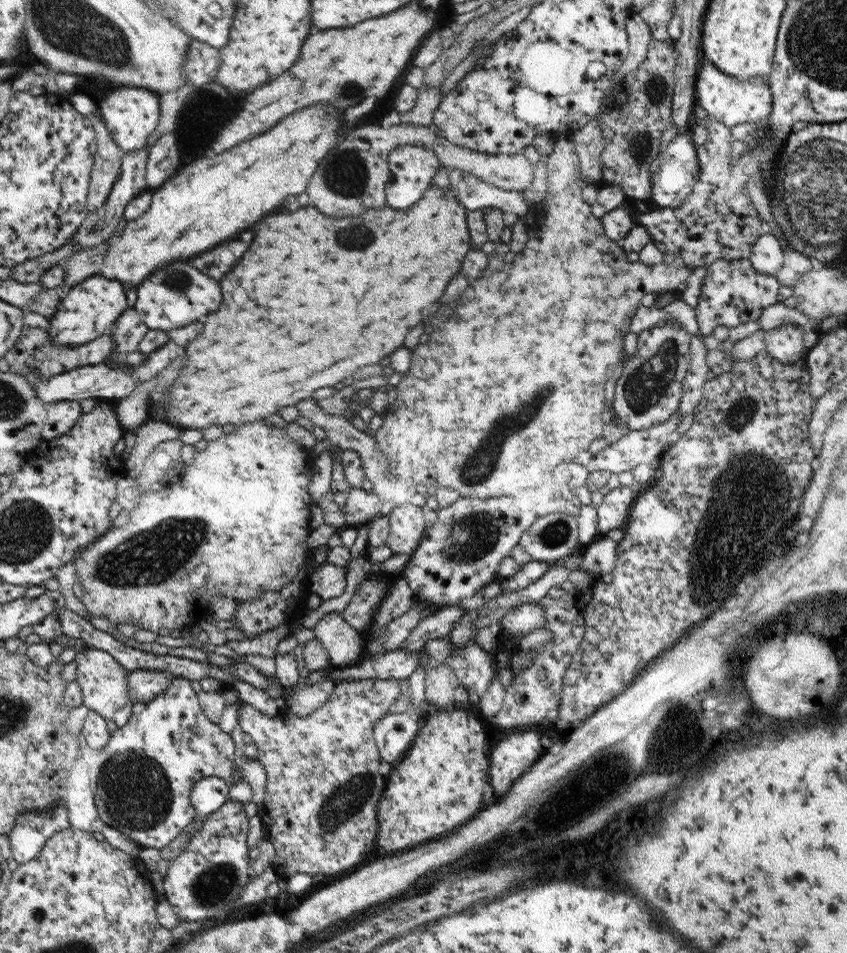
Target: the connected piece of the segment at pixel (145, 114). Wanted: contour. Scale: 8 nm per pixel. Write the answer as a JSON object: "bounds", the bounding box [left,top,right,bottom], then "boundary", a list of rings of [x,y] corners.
{"bounds":[96,86,161,153],"boundary":[[[128,86],[112,87],[96,100],[106,127],[125,153],[142,150],[153,140],[152,136],[161,118],[159,94],[155,91]]]}

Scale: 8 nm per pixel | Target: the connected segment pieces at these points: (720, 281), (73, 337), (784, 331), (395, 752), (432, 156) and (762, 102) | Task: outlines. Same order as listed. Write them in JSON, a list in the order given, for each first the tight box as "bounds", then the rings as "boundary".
[{"bounds":[696,259,786,341],"boundary":[[[718,259],[706,267],[706,278],[702,284],[702,294],[696,304],[696,320],[699,334],[713,341],[718,329],[725,328],[732,333],[741,333],[753,328],[761,312],[786,298],[776,275],[762,274],[748,259]]]},{"bounds":[50,275,131,345],"boundary":[[[92,275],[65,291],[50,303],[50,337],[60,345],[81,345],[98,338],[120,318],[131,303],[127,285],[104,275]]]},{"bounds":[764,323,810,363],"boundary":[[[794,323],[770,329],[764,338],[768,354],[783,363],[803,361],[810,343],[810,333],[806,328]]]},{"bounds":[374,712,421,762],"boundary":[[[411,712],[386,713],[376,724],[374,739],[382,760],[392,762],[407,754],[421,729],[421,715]]]},{"bounds":[386,146,444,208],"boundary":[[[400,146],[388,156],[391,180],[386,188],[392,208],[416,204],[428,187],[442,179],[444,165],[436,153],[420,146]]]},{"bounds":[695,60,773,132],"boundary":[[[706,60],[702,62],[704,64],[701,64],[696,76],[695,107],[698,110],[696,114],[698,121],[700,118],[714,118],[739,132],[745,124],[763,123],[770,117],[773,100],[768,80],[756,77],[740,81],[732,75],[720,72],[712,62],[706,62]]]}]

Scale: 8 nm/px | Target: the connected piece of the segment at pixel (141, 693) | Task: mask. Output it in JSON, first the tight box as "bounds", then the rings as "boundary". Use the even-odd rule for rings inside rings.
{"bounds":[126,669,171,706],"boundary":[[[140,669],[126,675],[132,706],[141,706],[162,694],[171,681],[167,671]]]}

